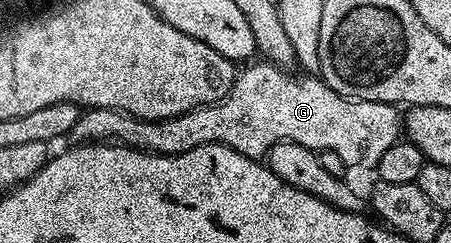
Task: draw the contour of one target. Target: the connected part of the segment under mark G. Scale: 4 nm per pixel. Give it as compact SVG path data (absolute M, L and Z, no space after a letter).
M254 61L246 67L237 72L234 76L234 84L232 89L226 95L225 99L222 99L218 103L210 103L206 107L197 107L192 109L188 113L183 115L177 115L171 119L137 119L135 115L128 115L116 109L108 109L107 107L91 107L89 109L83 110L82 115L76 121L72 135L73 138L78 138L78 141L110 141L113 140L113 135L119 135L121 142L123 144L129 145L131 147L137 147L140 151L153 151L155 155L179 155L184 153L188 149L196 149L202 143L223 143L228 145L232 149L236 149L236 153L244 153L244 157L249 159L261 160L268 153L268 149L272 149L272 145L277 143L283 143L291 139L296 141L300 145L304 145L308 149L313 151L331 151L332 153L337 153L340 156L340 161L346 163L347 168L354 169L354 167L370 167L370 169L377 168L378 162L380 161L380 156L385 153L388 149L388 145L399 142L400 136L404 131L404 119L400 114L399 108L392 103L381 103L380 101L364 101L363 99L347 99L344 95L338 95L333 91L321 77L315 77L310 73L302 73L302 76L297 79L296 76L290 75L289 70L276 67L272 63L265 61Z

